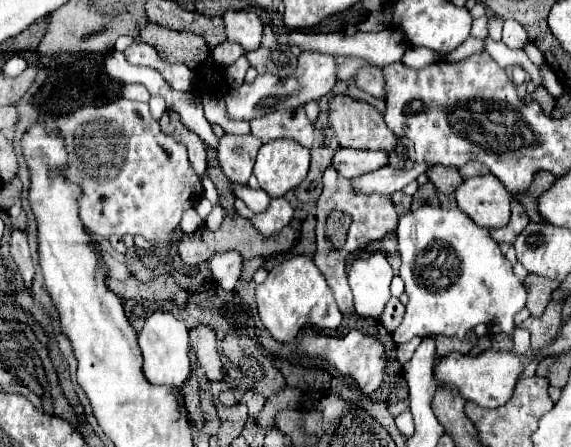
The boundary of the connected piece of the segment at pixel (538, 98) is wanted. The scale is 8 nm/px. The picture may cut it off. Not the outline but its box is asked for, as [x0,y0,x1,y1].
[531,88,555,114]

